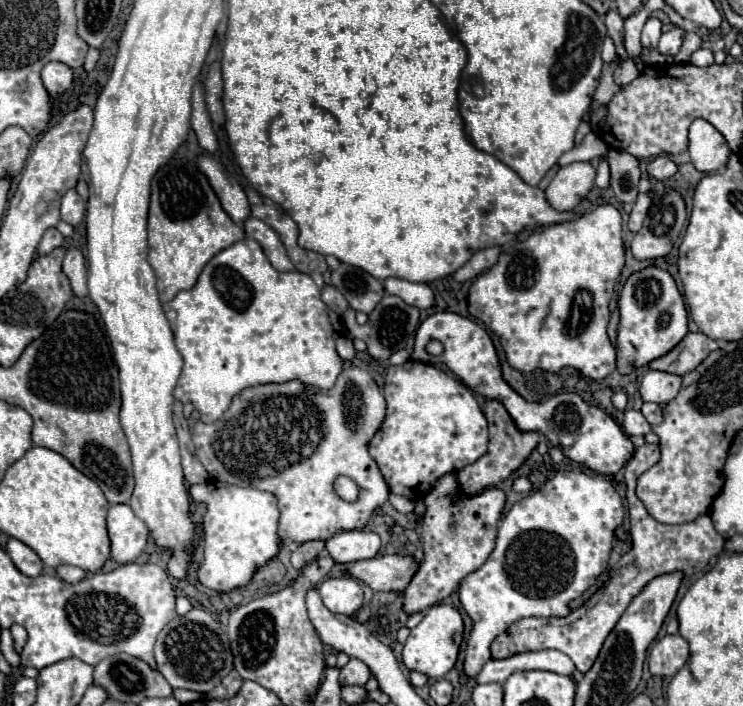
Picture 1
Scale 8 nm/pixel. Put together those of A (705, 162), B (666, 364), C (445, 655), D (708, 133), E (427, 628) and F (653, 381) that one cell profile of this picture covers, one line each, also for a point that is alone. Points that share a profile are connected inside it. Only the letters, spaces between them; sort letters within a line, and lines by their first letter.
A D
B
C E
F

